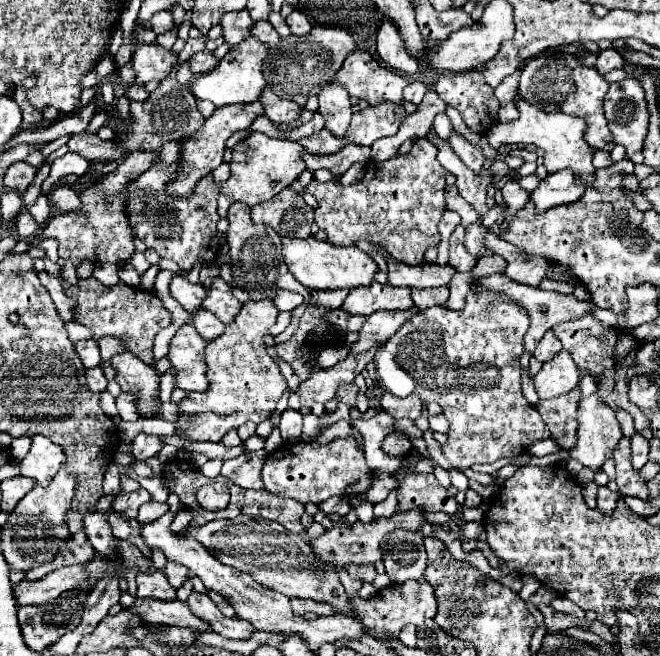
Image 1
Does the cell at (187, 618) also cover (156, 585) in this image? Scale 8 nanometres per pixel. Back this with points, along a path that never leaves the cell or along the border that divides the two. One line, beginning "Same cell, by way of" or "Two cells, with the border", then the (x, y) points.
Two cells, with the border (137, 598), (164, 601), (177, 600)

